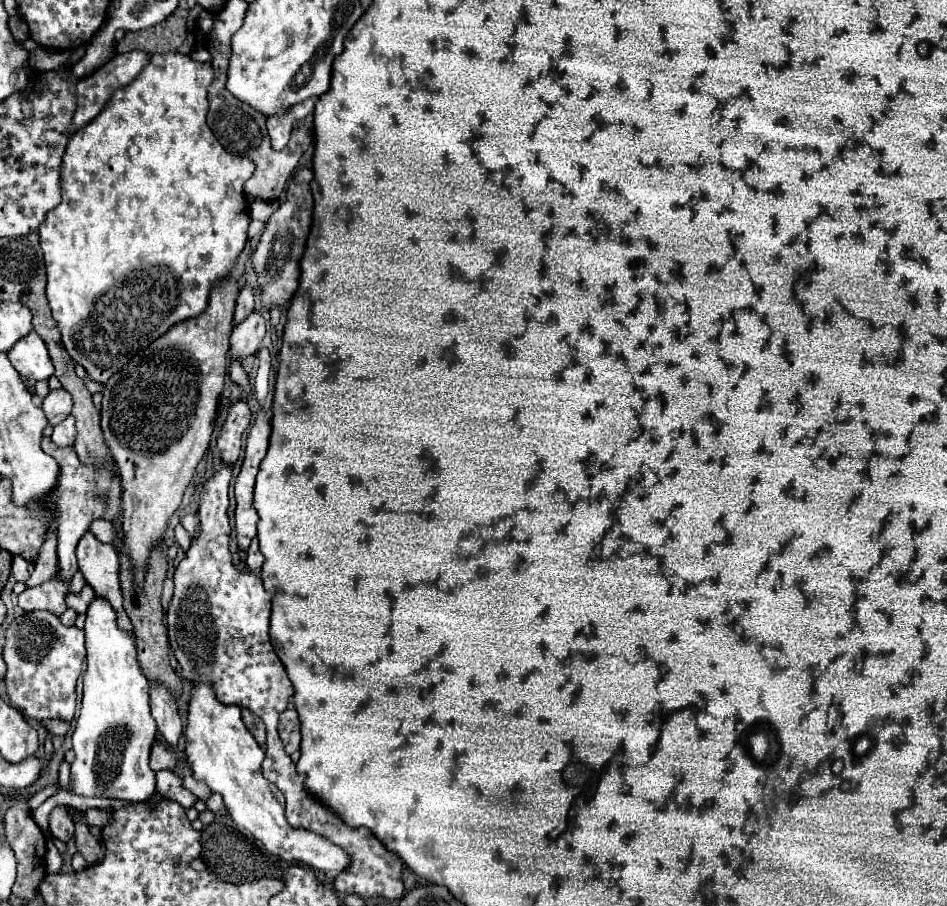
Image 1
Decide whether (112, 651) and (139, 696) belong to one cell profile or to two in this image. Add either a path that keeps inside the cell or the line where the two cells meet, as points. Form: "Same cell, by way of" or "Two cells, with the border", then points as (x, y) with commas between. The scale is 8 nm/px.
Same cell, by way of (115, 661)

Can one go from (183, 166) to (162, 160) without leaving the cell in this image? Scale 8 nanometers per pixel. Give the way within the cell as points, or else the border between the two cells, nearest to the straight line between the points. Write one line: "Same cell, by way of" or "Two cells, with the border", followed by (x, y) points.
Same cell, by way of (160, 161)

